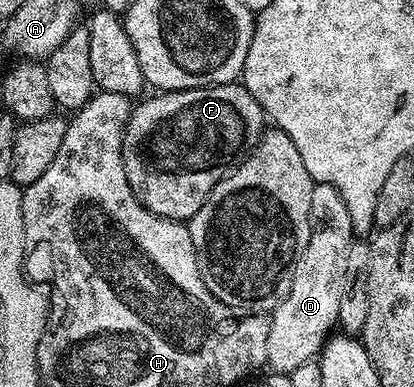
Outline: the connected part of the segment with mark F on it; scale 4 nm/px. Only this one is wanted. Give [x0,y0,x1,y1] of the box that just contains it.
[124,81,266,223]

